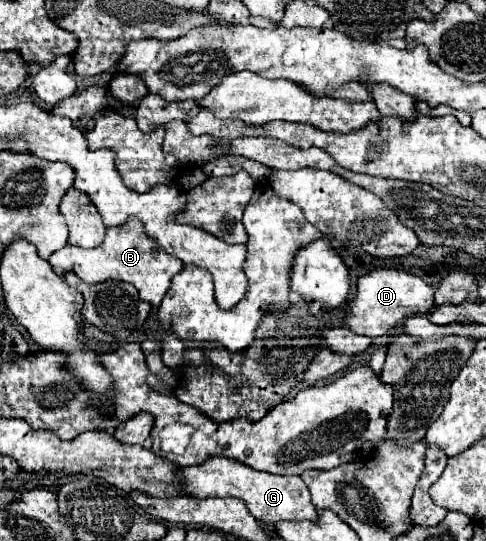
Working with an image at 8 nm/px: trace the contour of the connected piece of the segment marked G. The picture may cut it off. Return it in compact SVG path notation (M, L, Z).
M210 457L210 461L204 461L200 465L184 467L178 471L178 479L182 483L180 491L184 495L206 499L206 497L236 497L242 499L248 507L248 511L268 523L274 525L282 519L316 519L316 509L310 503L310 491L304 485L300 477L292 475L272 475L264 471L256 471L240 461L232 461L228 457Z

